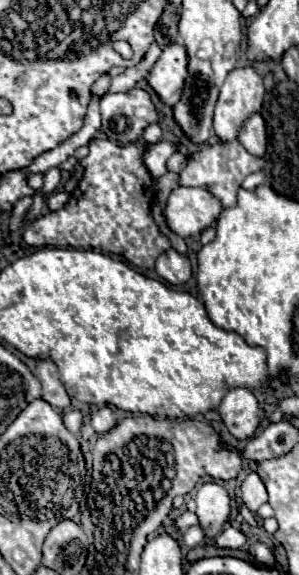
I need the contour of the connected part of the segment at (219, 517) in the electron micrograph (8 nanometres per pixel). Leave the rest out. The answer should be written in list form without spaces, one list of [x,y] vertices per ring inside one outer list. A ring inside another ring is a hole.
[[[205,482],[197,490],[197,516],[207,536],[217,536],[229,516],[229,492],[217,482]]]

